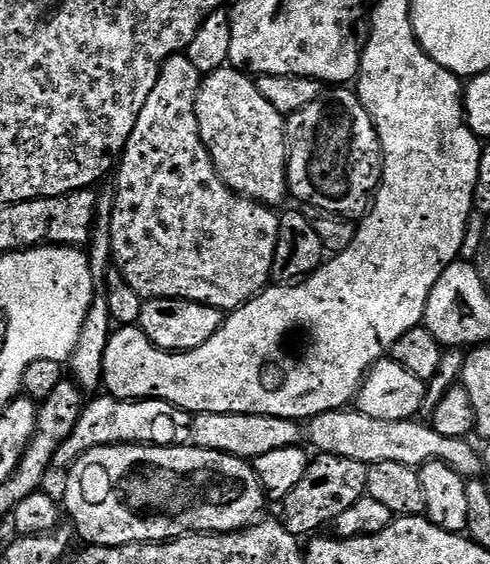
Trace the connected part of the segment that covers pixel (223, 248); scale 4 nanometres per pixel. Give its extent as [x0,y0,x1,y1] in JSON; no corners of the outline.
[112,53,280,313]

